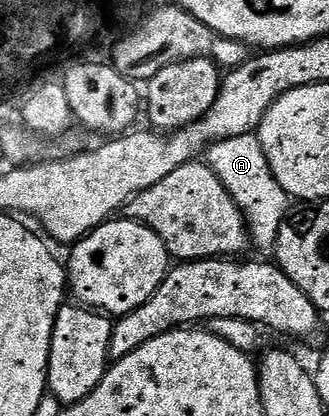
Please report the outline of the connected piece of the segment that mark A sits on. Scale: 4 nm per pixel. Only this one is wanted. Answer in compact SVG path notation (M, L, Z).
M246 133L214 142L206 150L205 163L214 171L217 179L221 179L225 191L229 191L233 203L237 203L243 213L250 244L254 248L256 245L259 249L274 250L281 223L289 212L289 198L269 167L258 136L255 133Z

